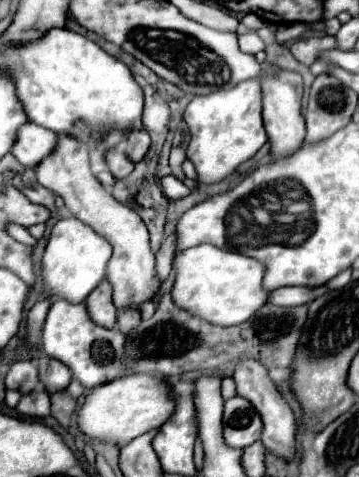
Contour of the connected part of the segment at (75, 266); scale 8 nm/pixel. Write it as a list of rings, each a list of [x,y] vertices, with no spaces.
[[[75,216],[59,220],[51,230],[51,238],[43,256],[45,296],[67,298],[69,302],[83,302],[105,278],[109,258],[111,258],[111,244],[91,226],[83,224]]]

